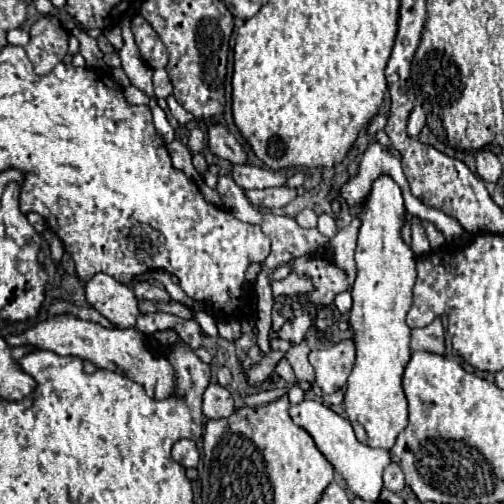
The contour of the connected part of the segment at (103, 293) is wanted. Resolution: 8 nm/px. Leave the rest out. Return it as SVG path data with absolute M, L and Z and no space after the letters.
M96 274L86 284L86 300L116 328L134 328L138 318L138 300L130 286L116 282L108 274Z

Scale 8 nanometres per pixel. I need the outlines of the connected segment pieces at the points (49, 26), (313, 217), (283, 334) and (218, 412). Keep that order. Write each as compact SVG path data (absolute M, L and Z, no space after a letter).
M42 16L30 28L30 42L24 46L36 74L48 74L68 52L68 32L56 16Z
M304 208L298 216L296 216L296 222L300 224L303 228L312 228L317 226L318 215L314 212L314 210L310 210L310 208Z
M296 312L292 320L286 320L286 324L282 326L282 330L278 334L272 334L272 338L284 338L288 342L300 344L304 334L310 330L312 326L312 314L304 314L304 312Z
M212 382L204 390L202 412L206 418L228 418L234 412L232 394L224 386L220 386L218 382Z

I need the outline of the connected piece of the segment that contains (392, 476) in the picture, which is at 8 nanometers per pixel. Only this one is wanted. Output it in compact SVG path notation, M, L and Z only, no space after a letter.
M390 464L386 470L384 470L384 486L392 492L400 492L404 488L404 472L400 470L398 464Z

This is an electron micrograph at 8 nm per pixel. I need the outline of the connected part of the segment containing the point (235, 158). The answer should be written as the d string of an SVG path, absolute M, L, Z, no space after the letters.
M210 122L206 136L208 136L208 150L214 156L220 156L232 164L246 164L246 154L242 150L242 146L226 130L226 126L222 126L218 122Z

